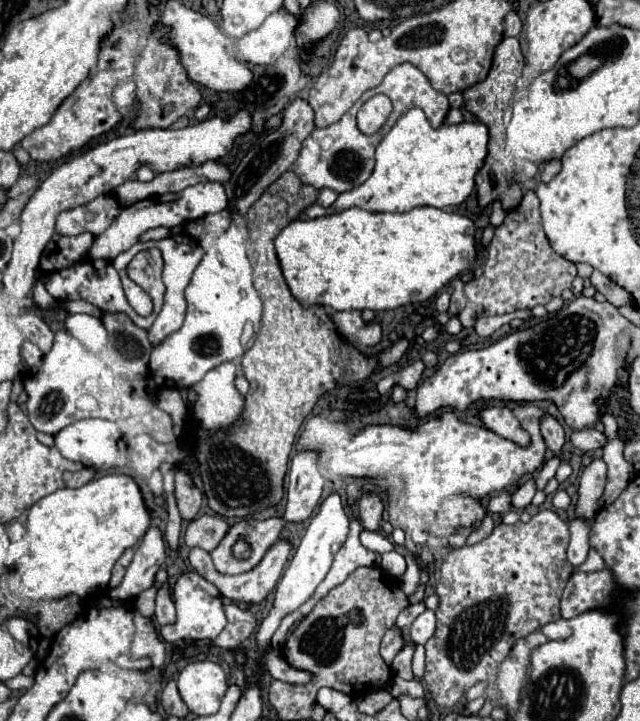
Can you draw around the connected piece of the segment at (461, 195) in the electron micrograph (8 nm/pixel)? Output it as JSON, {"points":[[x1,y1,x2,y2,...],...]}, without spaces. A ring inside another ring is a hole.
{"points":[[409,109,379,143,377,163,371,177,363,185,341,193,329,209,309,205,303,209,303,215,315,219,349,207,405,213,415,207,445,209,461,205,475,191,475,173,479,173,487,159,487,141,487,127,477,119,463,121,459,125,443,123,433,129,421,109]]}

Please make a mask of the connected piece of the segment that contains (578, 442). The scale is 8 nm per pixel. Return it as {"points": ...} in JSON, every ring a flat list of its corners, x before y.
{"points":[[581,429,571,435,571,443,581,451,595,451,607,443,607,435,599,433,597,429]]}

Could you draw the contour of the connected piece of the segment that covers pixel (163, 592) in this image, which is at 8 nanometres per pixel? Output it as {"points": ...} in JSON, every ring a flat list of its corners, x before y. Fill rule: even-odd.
{"points":[[163,583,157,589,157,607,155,607,155,623,167,625,175,621,175,603,171,599,171,585]]}

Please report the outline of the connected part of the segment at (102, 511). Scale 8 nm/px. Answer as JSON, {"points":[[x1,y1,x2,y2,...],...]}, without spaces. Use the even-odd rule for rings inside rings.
{"points":[[107,473,89,481,79,489,57,489,51,495,39,499,27,511,27,539,31,543,33,557,23,557,9,573,9,587,25,599,59,599,65,595,85,597,91,591,105,589,111,579,111,569,125,549,135,547,151,527,151,509,145,505,139,485,129,475]]}

